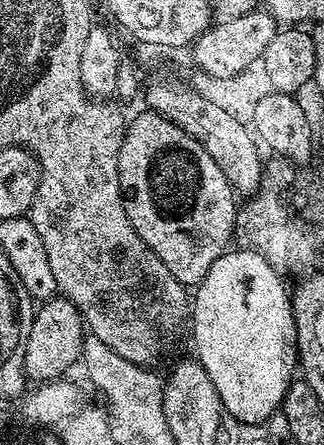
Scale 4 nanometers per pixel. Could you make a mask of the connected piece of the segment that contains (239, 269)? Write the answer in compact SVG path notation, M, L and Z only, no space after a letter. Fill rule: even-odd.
M237 247L232 251L226 251L219 259L215 259L215 263L211 263L211 271L207 271L207 275L203 278L200 285L196 286L195 296L191 301L191 329L193 325L193 345L197 348L195 353L196 360L201 362L201 366L207 371L207 375L211 375L211 383L215 383L215 391L219 391L219 399L223 403L223 407L231 416L242 426L256 427L260 421L265 421L273 412L275 414L282 408L284 395L289 389L289 384L294 380L295 370L299 365L297 356L297 328L295 327L295 319L293 318L293 302L291 300L290 290L285 290L282 274L276 273L269 265L268 259L262 253L248 247Z

